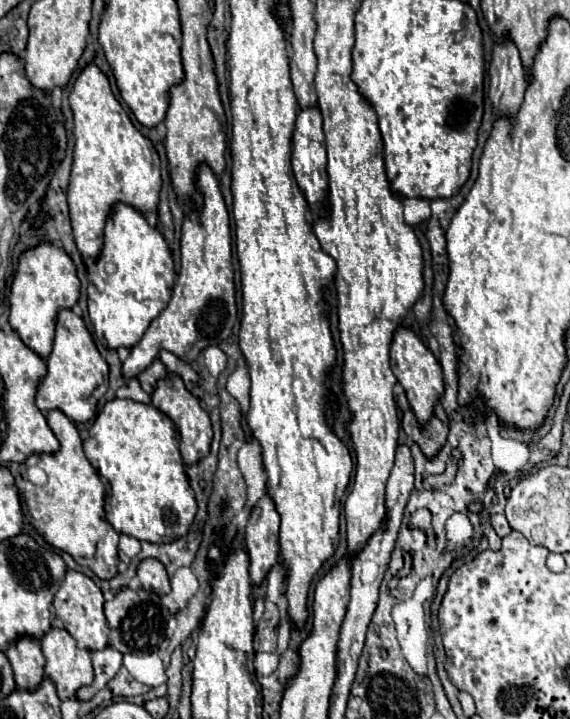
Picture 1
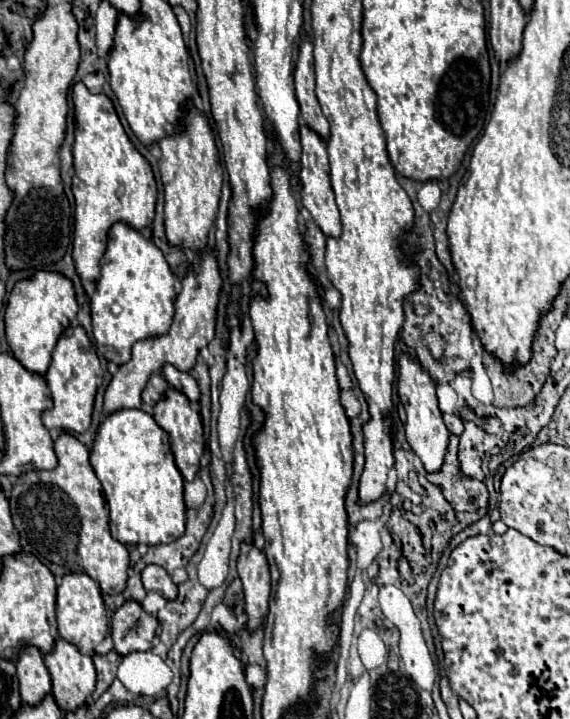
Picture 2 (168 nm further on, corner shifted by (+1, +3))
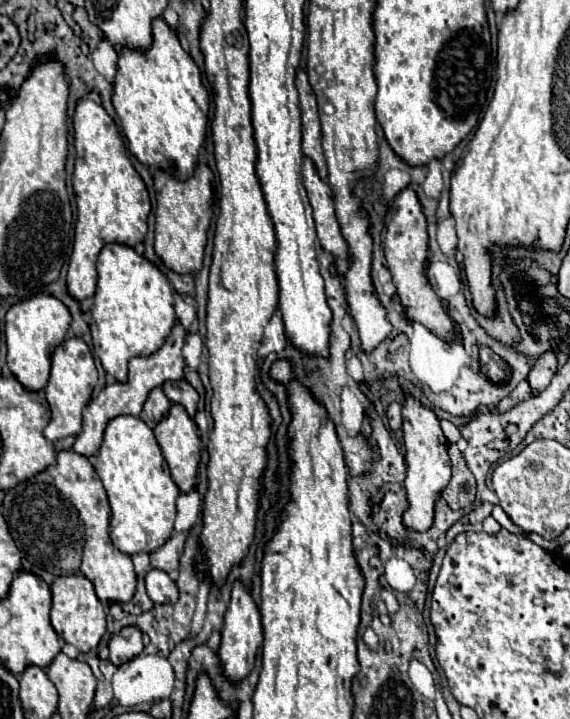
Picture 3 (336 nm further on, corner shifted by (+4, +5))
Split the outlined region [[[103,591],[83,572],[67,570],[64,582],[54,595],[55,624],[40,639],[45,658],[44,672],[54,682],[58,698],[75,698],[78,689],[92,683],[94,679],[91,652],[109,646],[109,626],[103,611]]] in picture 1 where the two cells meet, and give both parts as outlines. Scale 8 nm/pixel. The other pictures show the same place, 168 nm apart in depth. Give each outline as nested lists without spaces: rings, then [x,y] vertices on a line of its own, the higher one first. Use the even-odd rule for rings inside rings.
[[[67,570],[64,582],[60,584],[54,595],[55,619],[62,621],[62,623],[58,622],[60,627],[72,635],[79,649],[87,649],[92,652],[109,646],[110,629],[103,611],[105,599],[102,595],[103,591],[88,575],[72,570]]]
[[[55,624],[40,639],[40,646],[45,658],[44,672],[54,682],[58,698],[61,700],[75,698],[78,689],[92,683],[94,679],[91,652],[87,649],[79,649],[72,635]]]

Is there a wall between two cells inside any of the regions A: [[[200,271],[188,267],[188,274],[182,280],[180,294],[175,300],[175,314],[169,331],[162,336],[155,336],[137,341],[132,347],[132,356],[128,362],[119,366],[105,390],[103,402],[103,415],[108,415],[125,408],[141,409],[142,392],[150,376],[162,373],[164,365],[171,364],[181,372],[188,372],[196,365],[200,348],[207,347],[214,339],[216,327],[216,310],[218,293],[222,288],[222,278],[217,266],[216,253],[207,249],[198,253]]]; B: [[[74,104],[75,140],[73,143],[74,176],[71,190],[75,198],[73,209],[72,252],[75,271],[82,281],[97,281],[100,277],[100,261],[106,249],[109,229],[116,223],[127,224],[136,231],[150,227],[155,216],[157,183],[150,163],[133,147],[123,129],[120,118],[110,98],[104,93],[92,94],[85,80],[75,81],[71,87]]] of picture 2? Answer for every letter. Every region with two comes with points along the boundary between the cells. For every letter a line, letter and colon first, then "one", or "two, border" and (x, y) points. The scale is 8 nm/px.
A: one
B: one

